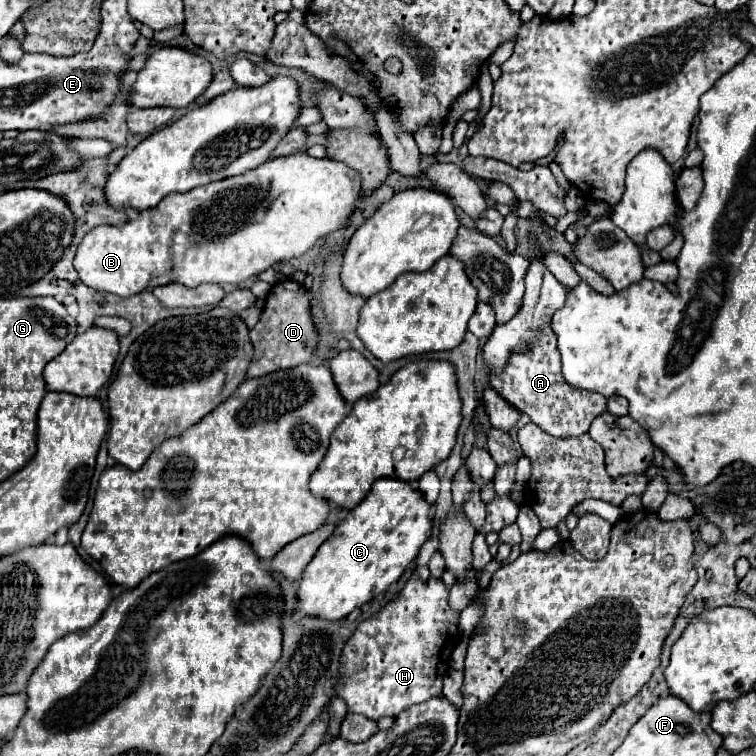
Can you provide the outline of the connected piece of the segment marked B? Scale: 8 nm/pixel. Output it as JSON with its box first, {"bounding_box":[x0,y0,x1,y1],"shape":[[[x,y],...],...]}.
{"bounding_box":[74,152,360,296],"shape":[[[308,152],[278,156],[236,178],[224,178],[184,194],[170,194],[160,206],[142,210],[136,220],[122,226],[98,226],[90,230],[78,246],[74,264],[86,286],[118,296],[134,296],[170,282],[180,282],[188,288],[204,282],[240,284],[278,262],[306,254],[320,238],[346,228],[360,198],[360,176],[344,162],[312,158]]]}

